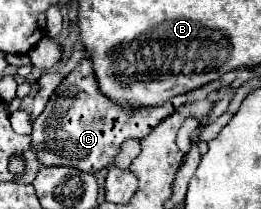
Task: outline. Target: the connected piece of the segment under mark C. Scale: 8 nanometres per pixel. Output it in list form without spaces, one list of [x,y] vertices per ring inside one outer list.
[[[83,59],[55,89],[51,99],[47,101],[43,113],[33,121],[33,149],[37,151],[37,157],[43,165],[67,165],[77,167],[81,171],[95,173],[103,167],[113,165],[119,147],[127,139],[141,139],[149,135],[149,131],[173,111],[173,107],[183,105],[193,99],[205,99],[211,91],[219,89],[221,81],[207,83],[205,87],[199,87],[197,91],[191,91],[189,95],[181,95],[177,99],[171,99],[171,103],[153,107],[153,109],[135,109],[135,107],[117,107],[115,103],[109,103],[95,81],[93,65],[89,59]]]

